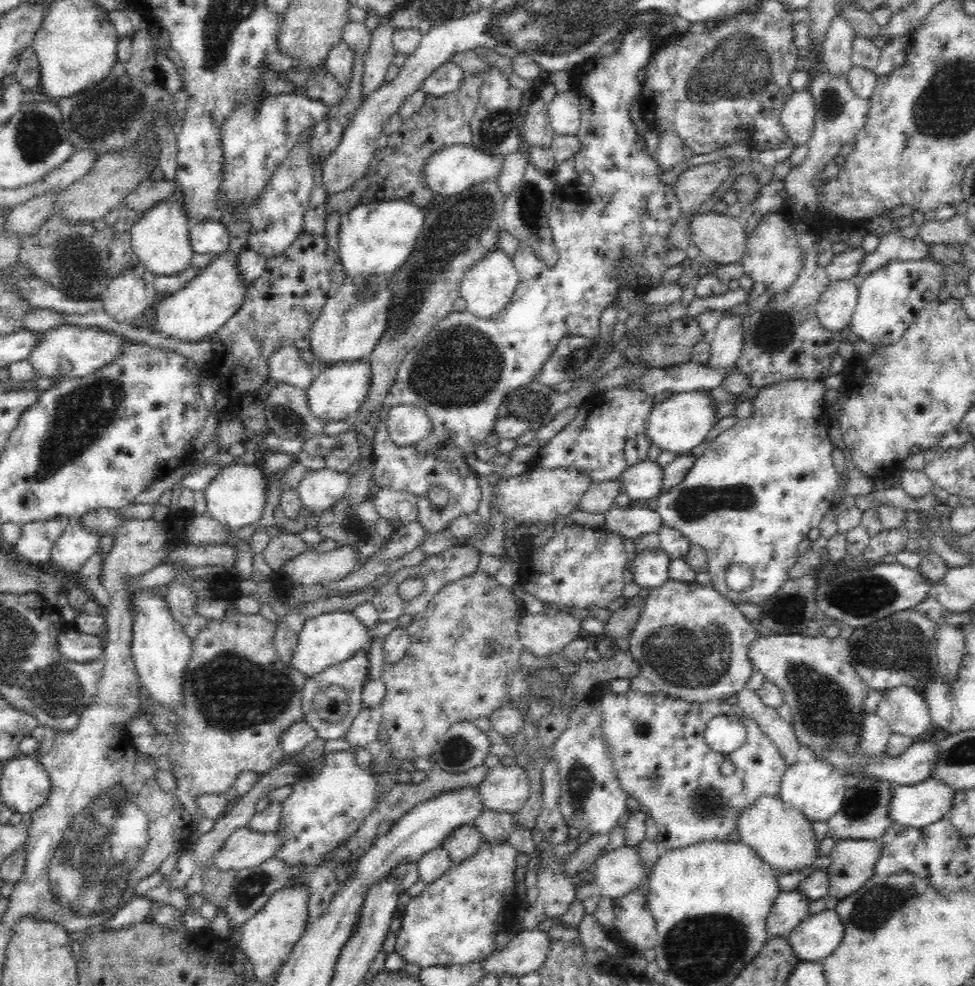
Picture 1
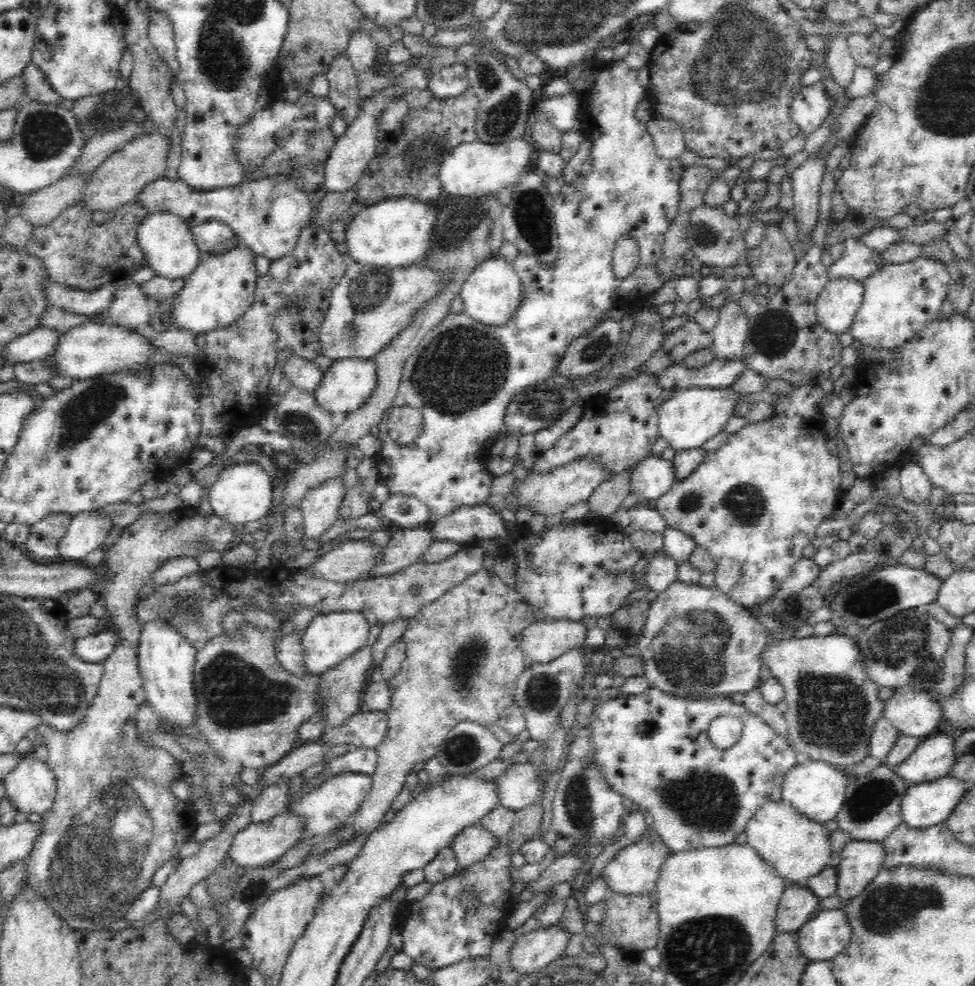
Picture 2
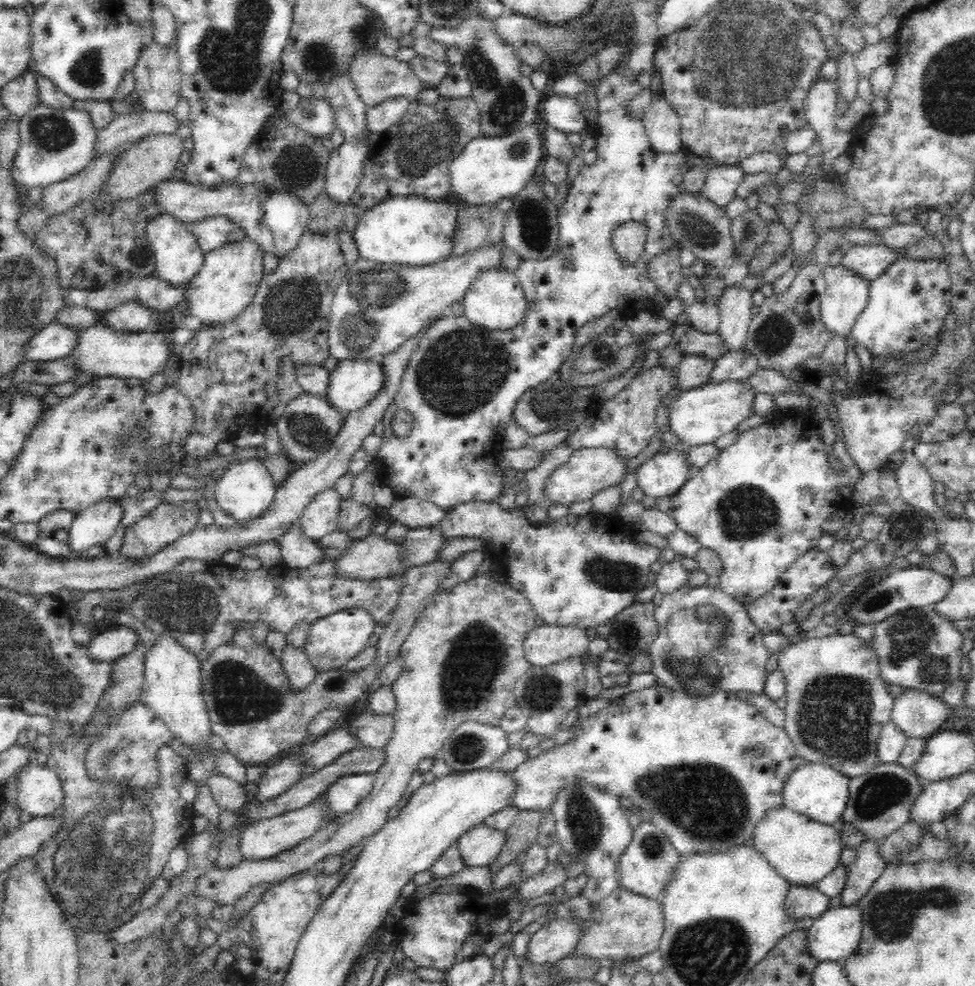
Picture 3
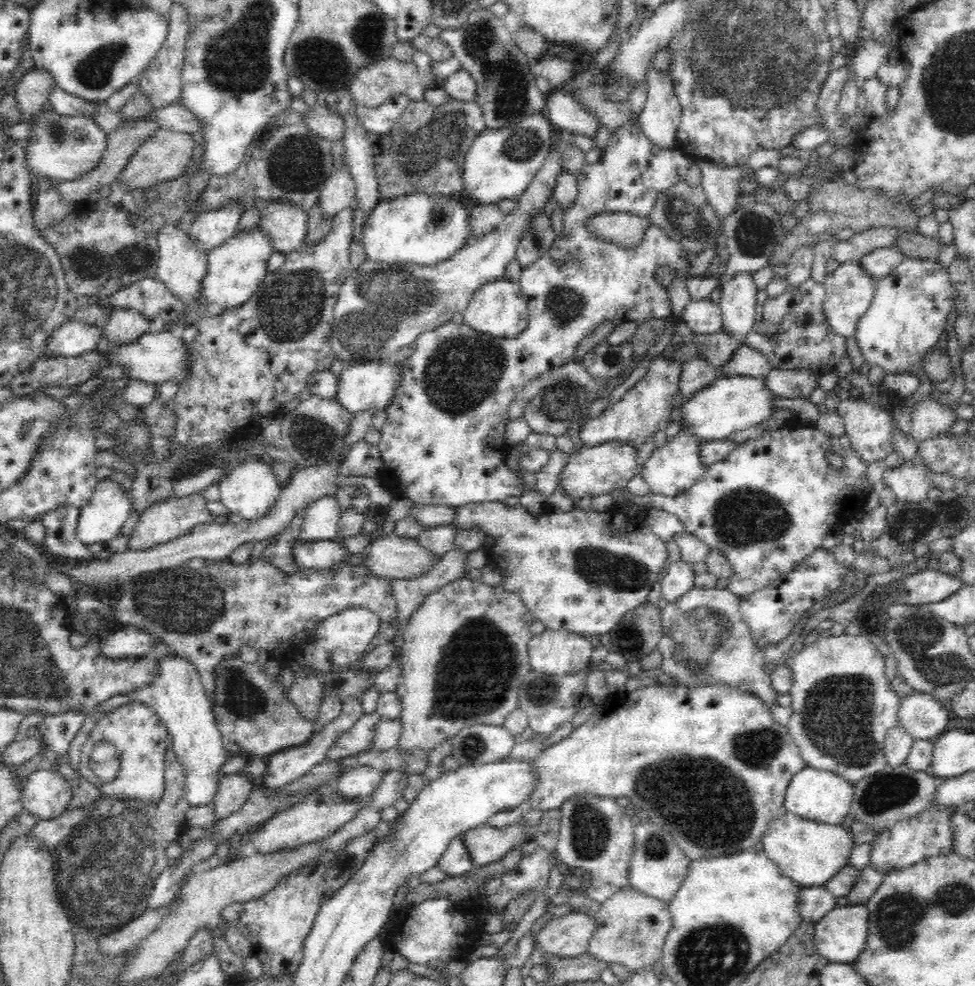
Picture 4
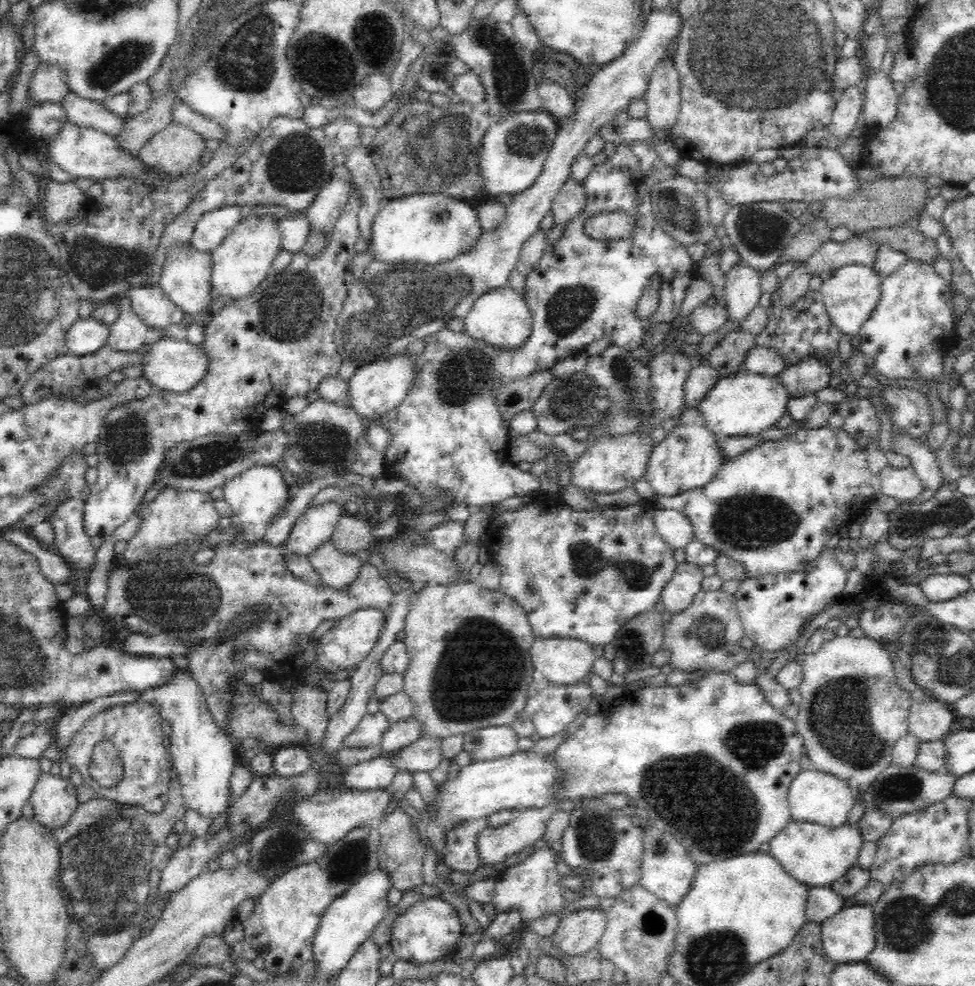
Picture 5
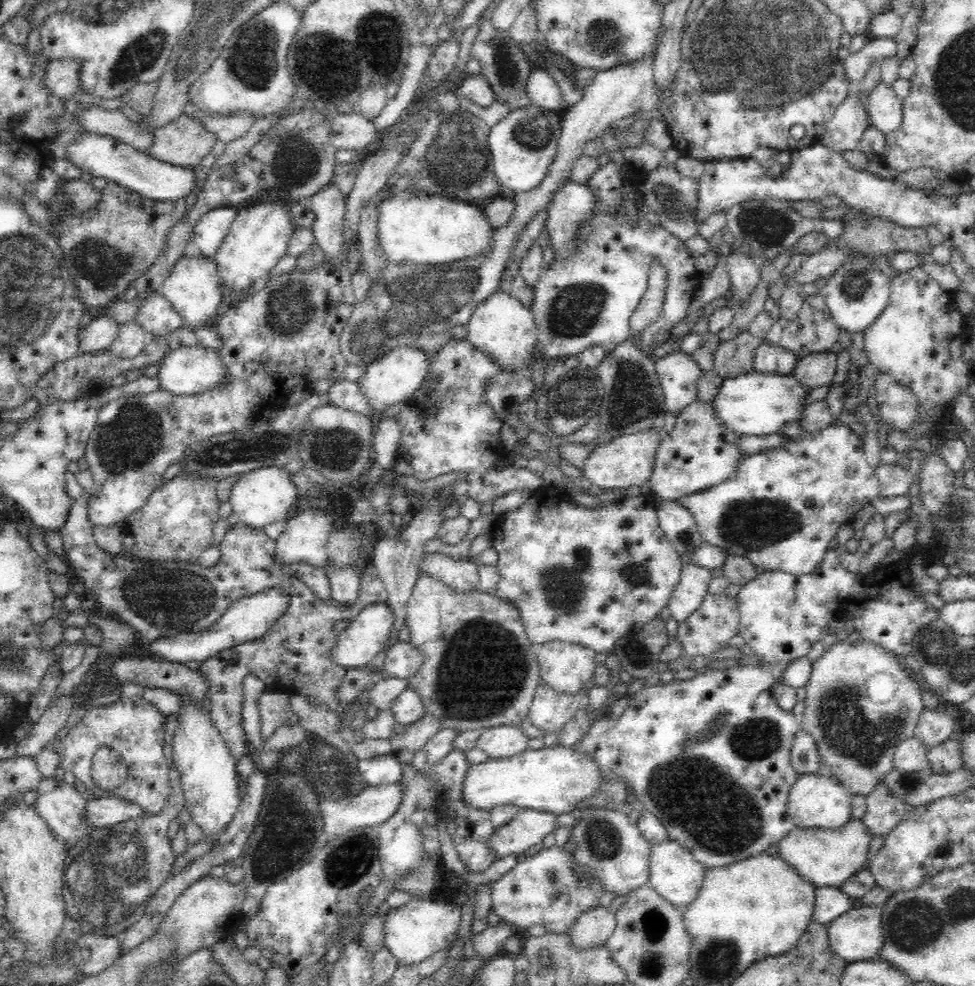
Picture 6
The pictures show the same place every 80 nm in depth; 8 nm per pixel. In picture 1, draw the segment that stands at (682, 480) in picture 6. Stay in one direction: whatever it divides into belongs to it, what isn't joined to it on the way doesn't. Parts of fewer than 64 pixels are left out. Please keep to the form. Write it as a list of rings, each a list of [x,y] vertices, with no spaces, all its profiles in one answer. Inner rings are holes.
[[[644,460],[624,468],[617,476],[620,492],[630,499],[656,497],[661,467],[656,461]]]

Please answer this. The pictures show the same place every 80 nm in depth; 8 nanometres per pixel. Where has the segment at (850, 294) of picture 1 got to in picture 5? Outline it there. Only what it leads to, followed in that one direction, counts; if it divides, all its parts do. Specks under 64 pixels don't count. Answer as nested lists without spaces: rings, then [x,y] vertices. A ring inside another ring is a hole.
[[[844,264],[833,268],[832,272],[832,276],[822,284],[826,314],[842,335],[857,336],[861,325],[877,306],[881,279],[866,264]]]

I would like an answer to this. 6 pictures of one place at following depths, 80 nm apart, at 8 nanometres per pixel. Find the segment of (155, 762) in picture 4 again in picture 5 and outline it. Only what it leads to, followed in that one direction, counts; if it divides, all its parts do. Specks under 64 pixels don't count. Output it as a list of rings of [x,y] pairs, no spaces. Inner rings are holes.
[[[139,699],[134,702],[124,701],[117,704],[111,709],[95,714],[86,721],[67,750],[69,763],[81,773],[84,782],[97,798],[110,803],[120,803],[120,805],[137,803],[150,811],[161,810],[167,798],[167,787],[169,786],[167,773],[172,764],[169,752],[164,747],[162,722],[162,717],[146,701]],[[104,739],[114,743],[123,763],[122,777],[110,787],[95,783],[89,772],[92,749],[97,742]]]

